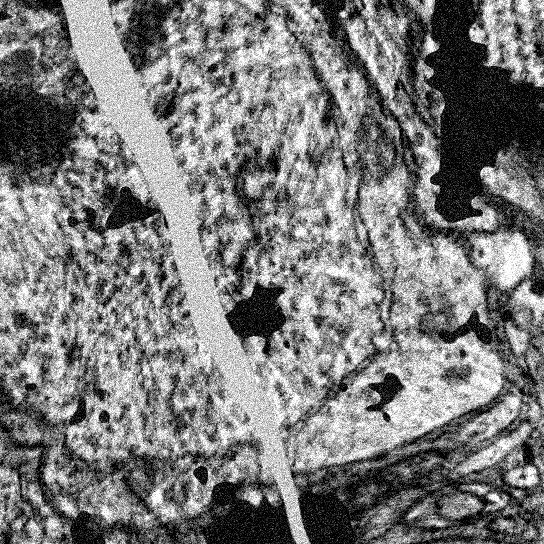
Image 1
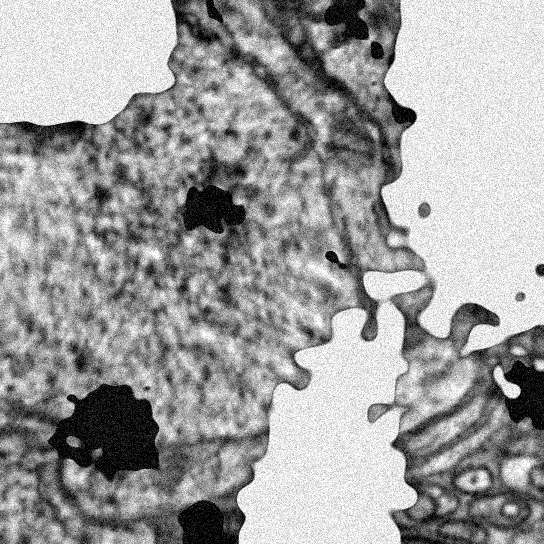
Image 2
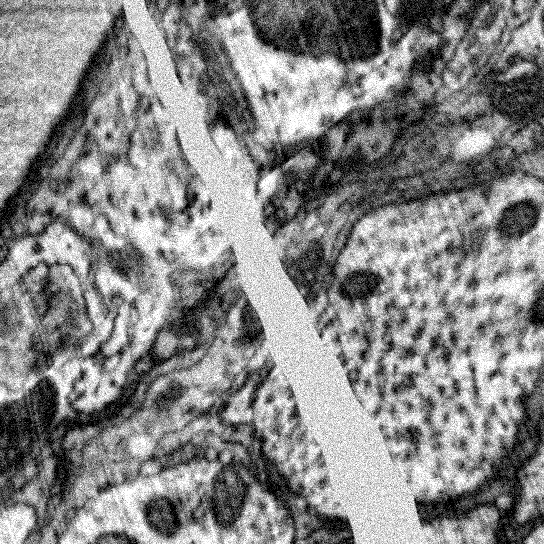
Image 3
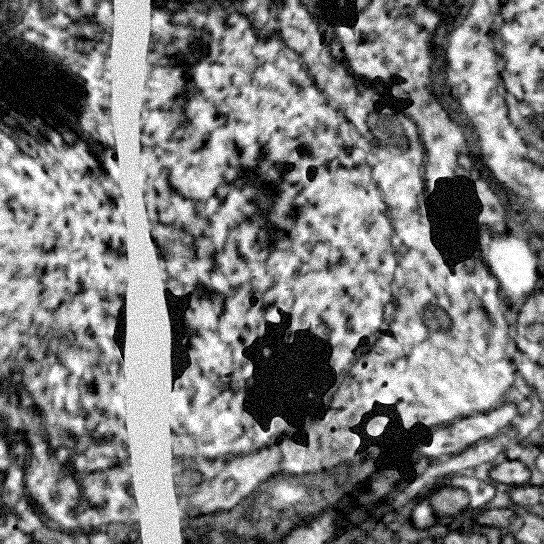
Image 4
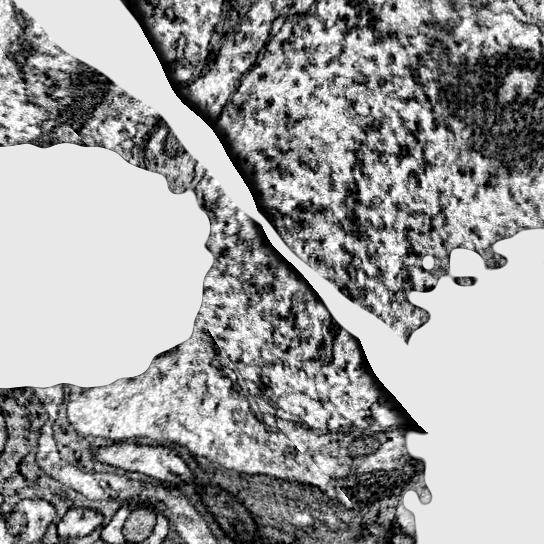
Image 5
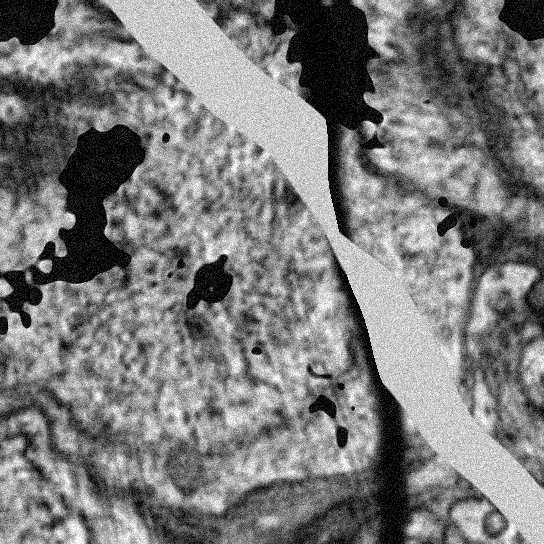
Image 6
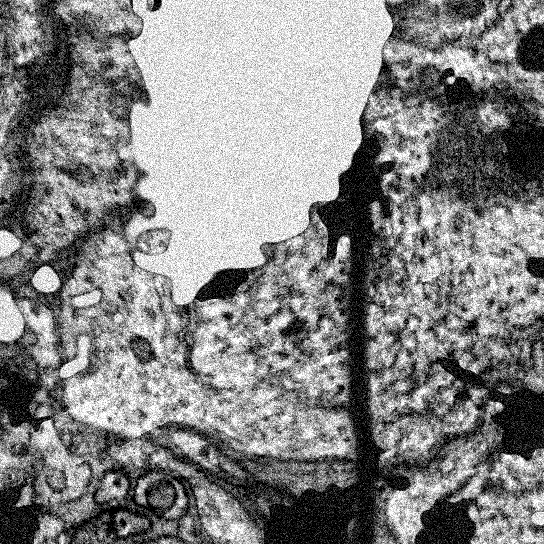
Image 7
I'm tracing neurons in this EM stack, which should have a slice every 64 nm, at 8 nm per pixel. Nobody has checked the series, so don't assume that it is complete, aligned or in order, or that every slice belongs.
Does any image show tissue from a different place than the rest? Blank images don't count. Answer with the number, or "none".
3

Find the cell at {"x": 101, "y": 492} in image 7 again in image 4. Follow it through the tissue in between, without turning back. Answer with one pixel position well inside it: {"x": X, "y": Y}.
{"x": 512, "y": 473}

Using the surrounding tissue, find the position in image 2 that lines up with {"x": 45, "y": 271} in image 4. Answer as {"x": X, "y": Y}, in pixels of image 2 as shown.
{"x": 52, "y": 297}

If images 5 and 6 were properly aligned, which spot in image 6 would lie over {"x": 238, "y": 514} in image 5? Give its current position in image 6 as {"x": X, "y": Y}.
{"x": 340, "y": 519}

